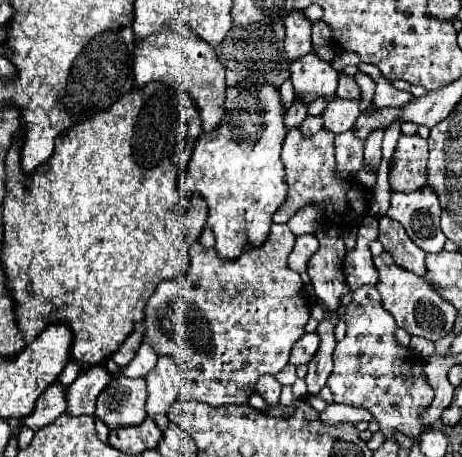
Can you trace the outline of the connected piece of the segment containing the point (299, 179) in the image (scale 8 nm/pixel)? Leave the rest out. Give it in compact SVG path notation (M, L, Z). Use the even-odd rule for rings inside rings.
M292 128L282 146L282 162L284 162L284 182L288 184L288 196L280 210L274 214L276 224L286 224L294 212L306 204L316 204L324 210L324 218L330 222L338 222L340 226L350 226L360 216L368 212L368 192L354 184L342 182L334 174L334 134L328 130L320 130L318 134L304 138L300 128Z

